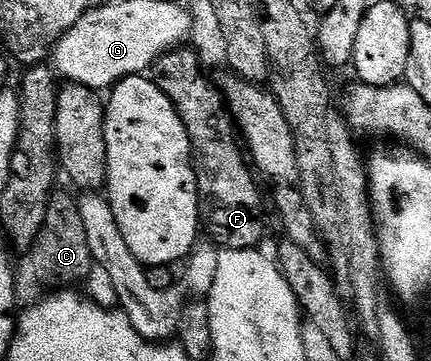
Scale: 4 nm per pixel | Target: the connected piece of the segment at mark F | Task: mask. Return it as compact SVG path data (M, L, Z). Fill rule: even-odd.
M177 47L159 57L152 64L150 80L170 99L188 132L200 192L200 216L206 233L208 229L207 236L225 249L256 249L264 237L266 197L260 194L252 178L249 162L240 155L242 147L224 94L208 82L207 75L200 70L199 55L188 48Z

